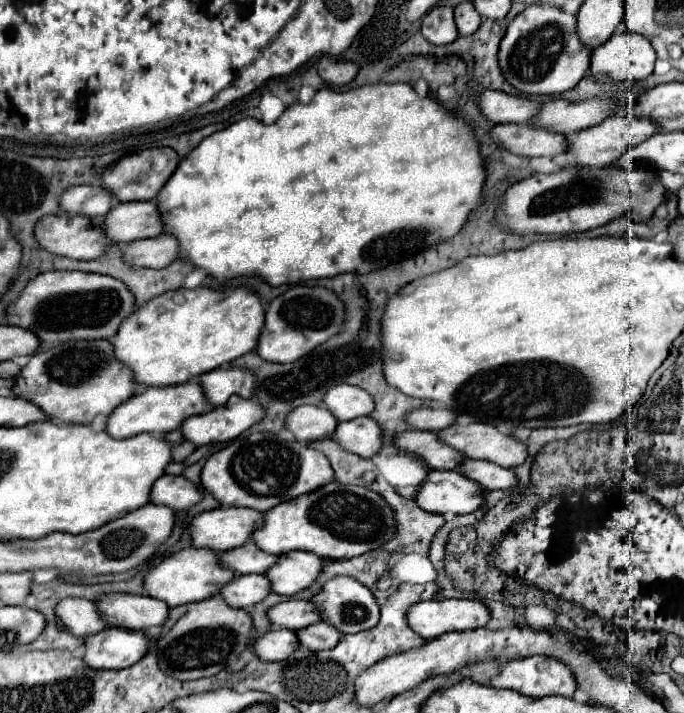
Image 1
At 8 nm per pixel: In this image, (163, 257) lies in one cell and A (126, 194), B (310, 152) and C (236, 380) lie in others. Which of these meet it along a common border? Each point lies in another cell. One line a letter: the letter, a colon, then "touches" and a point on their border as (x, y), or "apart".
A: apart
B: touches (177, 241)
C: apart

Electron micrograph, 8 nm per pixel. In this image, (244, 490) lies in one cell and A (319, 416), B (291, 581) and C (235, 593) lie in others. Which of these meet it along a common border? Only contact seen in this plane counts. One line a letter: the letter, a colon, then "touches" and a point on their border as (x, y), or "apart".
A: touches (302, 442)
B: apart
C: apart

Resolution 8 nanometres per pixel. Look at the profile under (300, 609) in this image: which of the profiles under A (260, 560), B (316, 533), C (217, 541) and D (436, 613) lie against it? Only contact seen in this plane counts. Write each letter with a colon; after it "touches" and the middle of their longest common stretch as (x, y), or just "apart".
A: apart
B: apart
C: apart
D: apart

